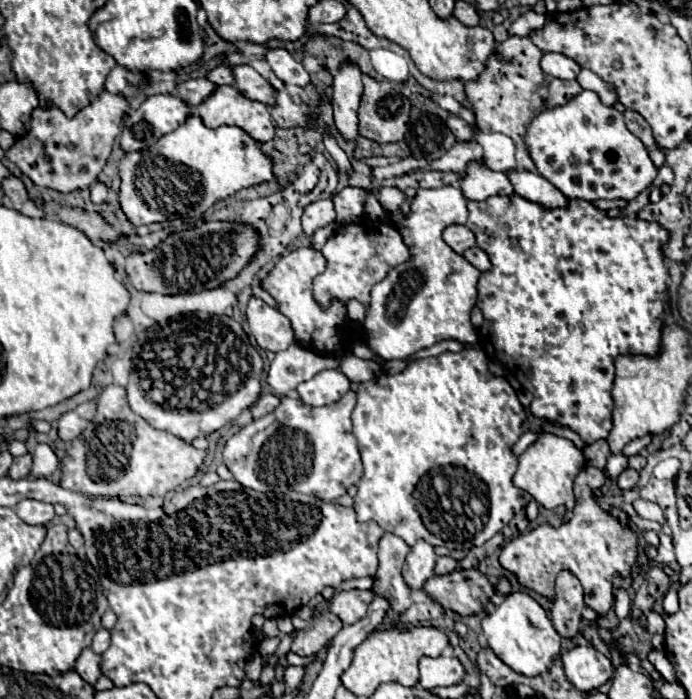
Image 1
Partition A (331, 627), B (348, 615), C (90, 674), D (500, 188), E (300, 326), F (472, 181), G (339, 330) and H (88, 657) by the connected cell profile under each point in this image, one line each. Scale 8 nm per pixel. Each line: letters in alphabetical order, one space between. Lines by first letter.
A
B
C H
D F
E G

